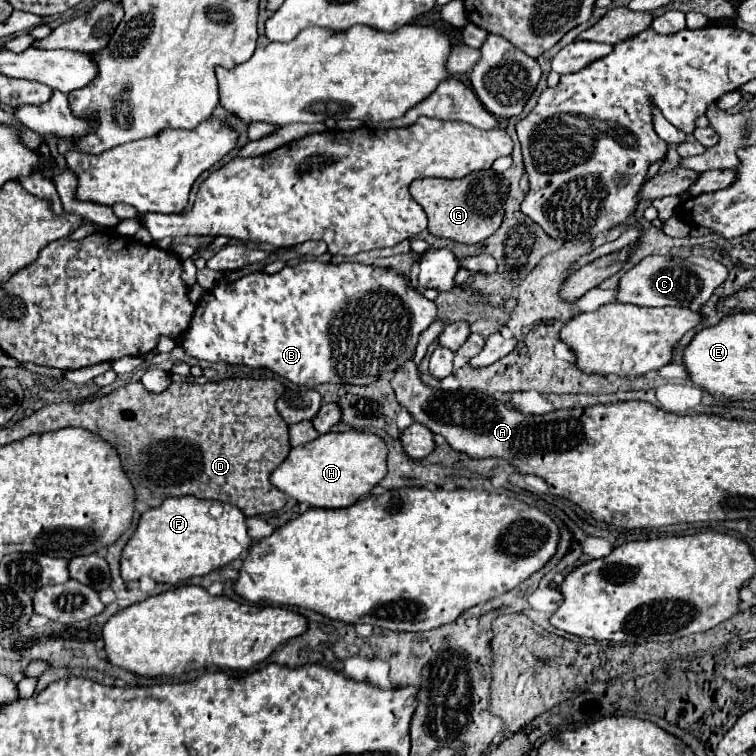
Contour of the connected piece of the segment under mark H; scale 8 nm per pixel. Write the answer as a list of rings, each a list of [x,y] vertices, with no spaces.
[[[329,431],[305,445],[293,447],[287,459],[271,473],[269,481],[287,497],[295,499],[297,503],[309,503],[311,507],[321,507],[321,509],[343,509],[353,505],[357,499],[369,495],[371,489],[385,475],[387,475],[387,445],[383,443],[381,437],[373,433],[359,433],[359,431],[349,431],[349,433]]]

